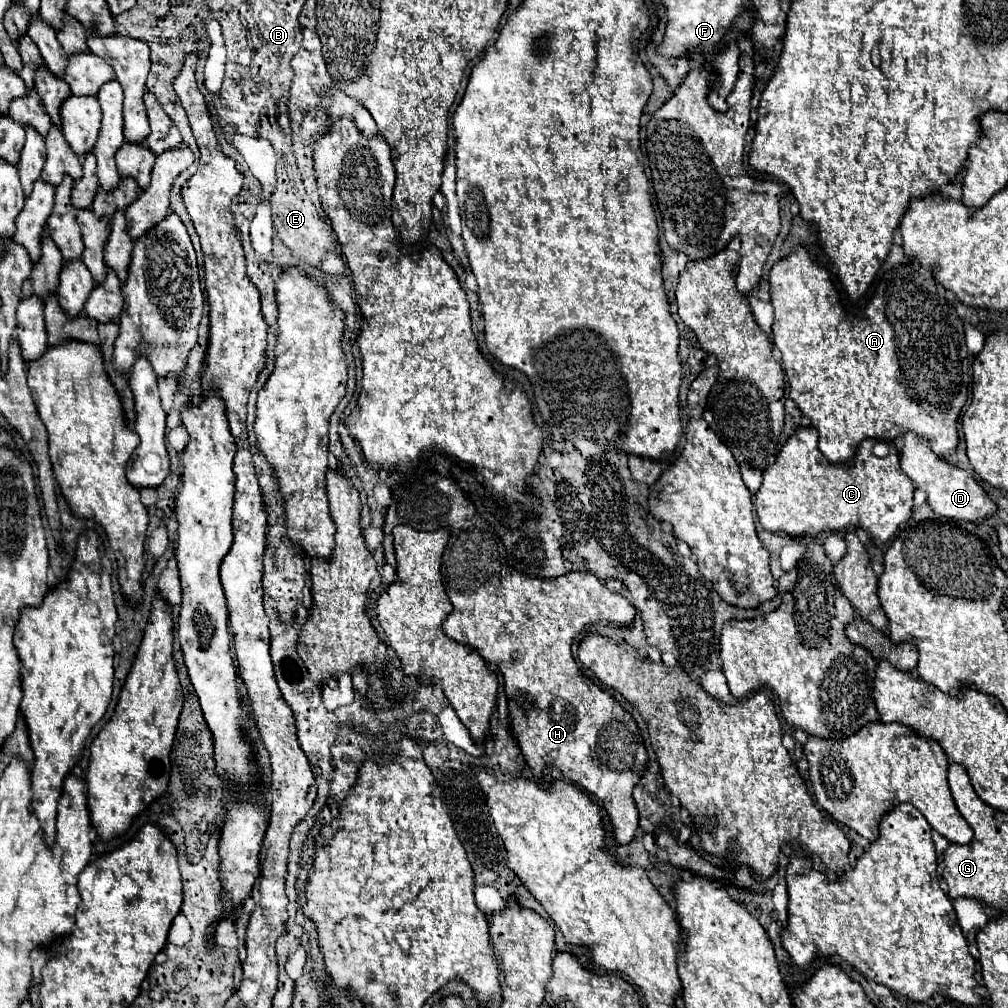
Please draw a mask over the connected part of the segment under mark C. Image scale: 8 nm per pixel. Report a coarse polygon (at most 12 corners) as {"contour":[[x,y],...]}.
{"contour":[[799,429],[755,495],[765,531],[861,527],[881,547],[915,485],[893,441],[833,465]]}

